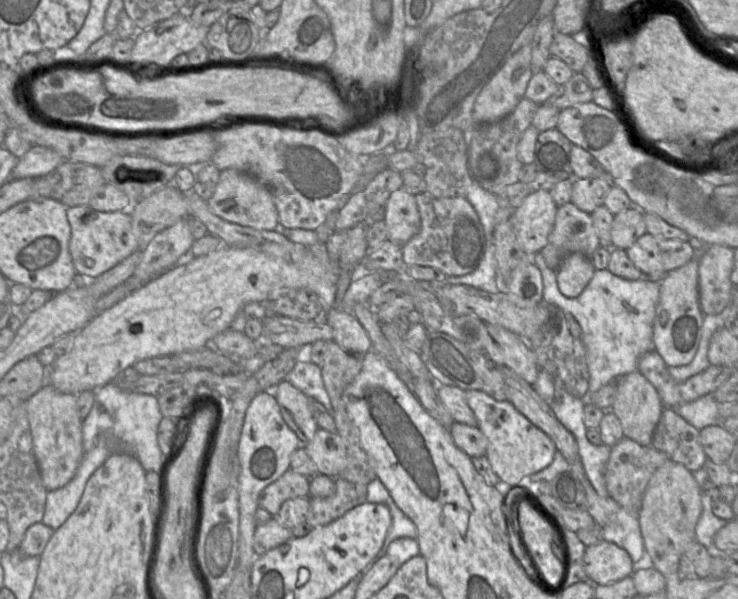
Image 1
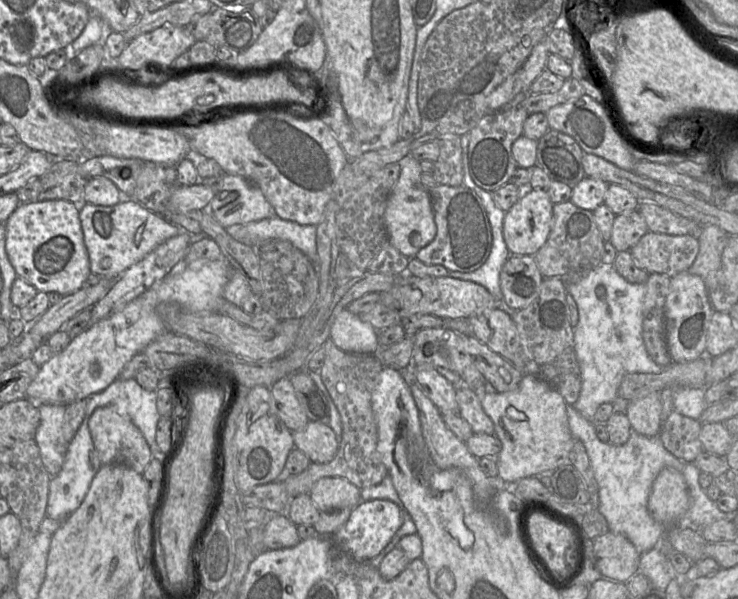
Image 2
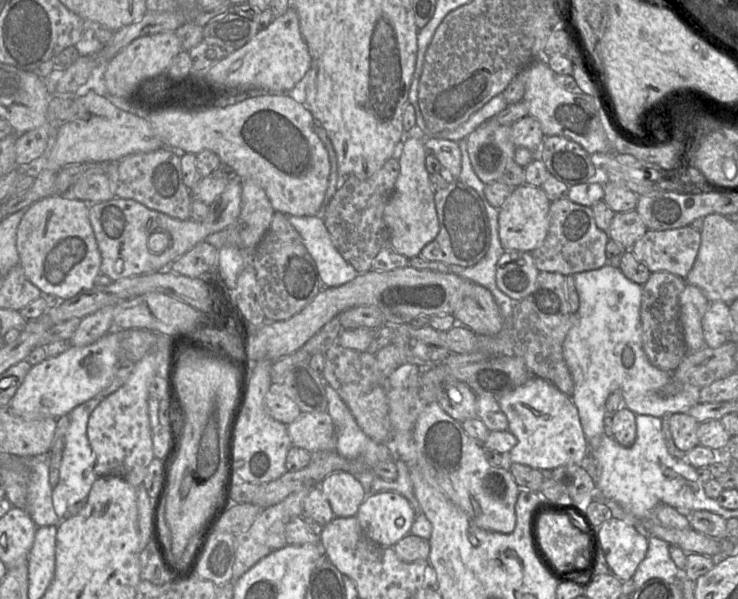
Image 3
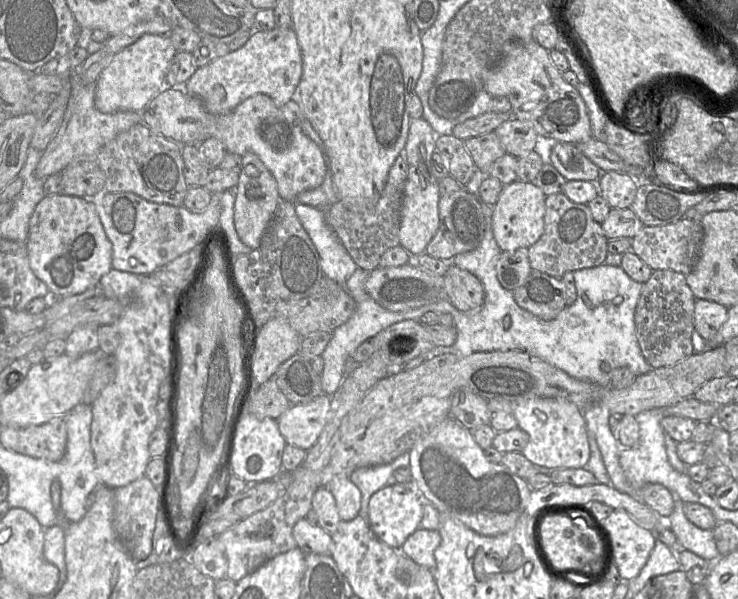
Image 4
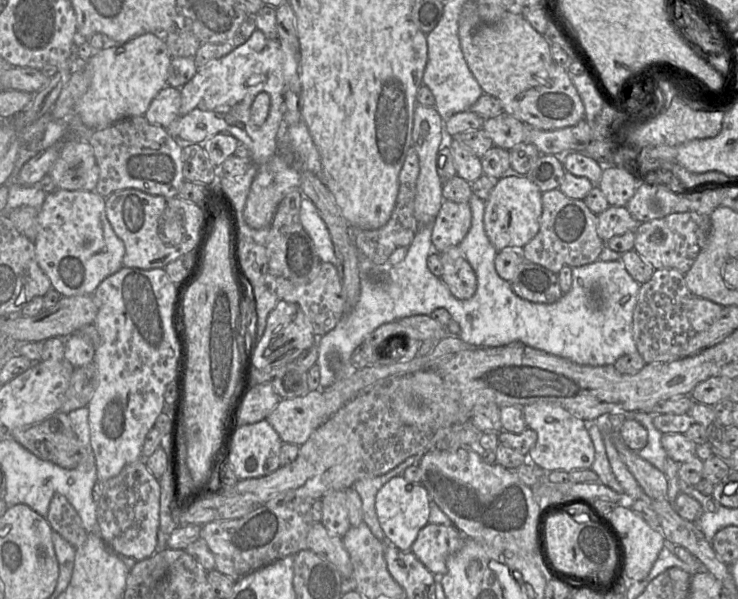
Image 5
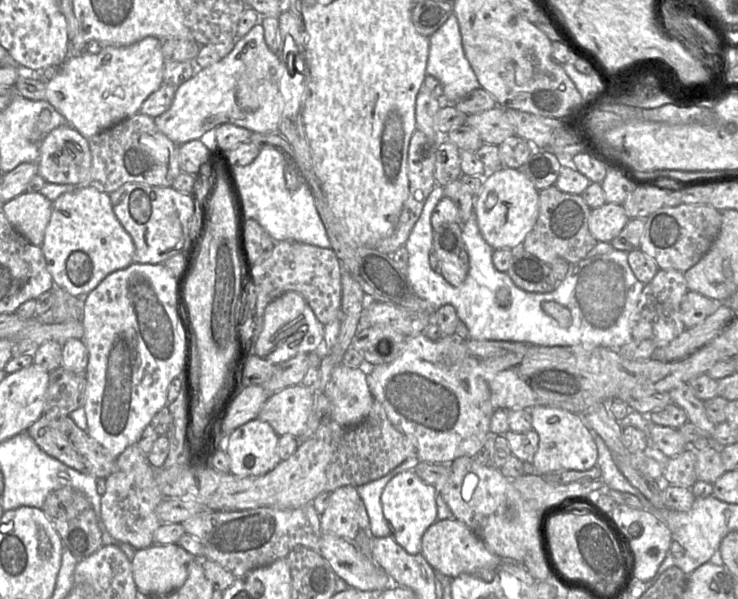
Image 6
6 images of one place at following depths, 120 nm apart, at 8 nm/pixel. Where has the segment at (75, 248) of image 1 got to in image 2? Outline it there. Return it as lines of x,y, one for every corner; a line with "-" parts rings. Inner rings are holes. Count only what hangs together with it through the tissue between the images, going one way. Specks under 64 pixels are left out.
127,199
114,206
93,205
85,201
74,204
79,209
90,271
100,277
118,278
158,245
183,231
163,216
148,210
133,199

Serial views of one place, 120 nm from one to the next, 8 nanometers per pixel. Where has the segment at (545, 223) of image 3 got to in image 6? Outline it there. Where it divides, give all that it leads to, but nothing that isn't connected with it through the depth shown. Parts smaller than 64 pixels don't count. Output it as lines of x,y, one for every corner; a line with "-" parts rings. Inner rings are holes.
501,166
483,177
481,191
475,196
475,215
484,240
494,249
517,249
533,229
538,217
539,191
521,169

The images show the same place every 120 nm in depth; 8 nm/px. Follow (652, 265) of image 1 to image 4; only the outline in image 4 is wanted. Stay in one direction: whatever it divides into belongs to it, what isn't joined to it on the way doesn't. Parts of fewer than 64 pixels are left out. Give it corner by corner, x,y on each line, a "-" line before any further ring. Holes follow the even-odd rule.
685,218
663,226
643,226
632,238
631,251
634,252
651,270
672,270
683,275
695,267
701,251
703,227
701,221

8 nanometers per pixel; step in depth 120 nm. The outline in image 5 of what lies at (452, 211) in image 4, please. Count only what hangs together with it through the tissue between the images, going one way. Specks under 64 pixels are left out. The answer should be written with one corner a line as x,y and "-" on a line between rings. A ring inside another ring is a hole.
444,199
432,226
431,241
437,253
458,246
471,226
469,203
455,203

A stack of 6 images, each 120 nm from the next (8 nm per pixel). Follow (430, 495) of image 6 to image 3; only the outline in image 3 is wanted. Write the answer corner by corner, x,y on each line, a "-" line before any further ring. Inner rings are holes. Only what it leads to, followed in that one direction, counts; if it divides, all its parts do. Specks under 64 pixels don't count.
381,491
363,500
356,518
370,540
393,547
410,534
416,514
403,495
394,491

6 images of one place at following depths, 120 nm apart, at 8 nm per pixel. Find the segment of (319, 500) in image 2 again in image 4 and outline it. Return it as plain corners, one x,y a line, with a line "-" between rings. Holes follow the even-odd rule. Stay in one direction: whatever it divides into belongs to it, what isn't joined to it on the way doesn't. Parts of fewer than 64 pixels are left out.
335,476
325,485
335,498
341,521
350,521
359,515
361,491
347,476

